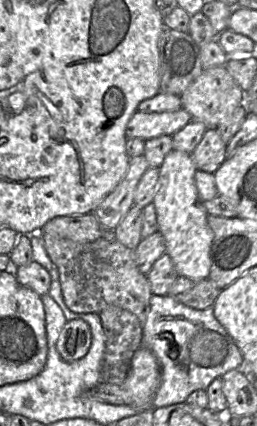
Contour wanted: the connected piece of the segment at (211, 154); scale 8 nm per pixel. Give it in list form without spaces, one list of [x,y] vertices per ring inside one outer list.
[[[208,128],[199,144],[191,153],[197,168],[208,173],[215,173],[226,159],[227,144],[214,128]]]

